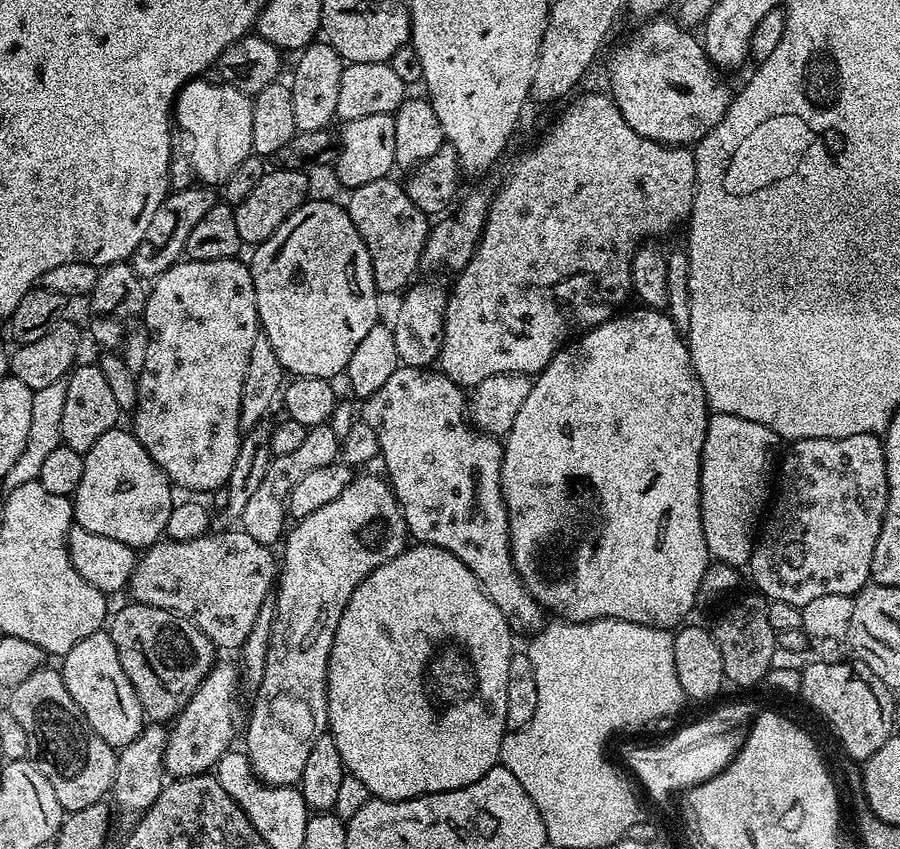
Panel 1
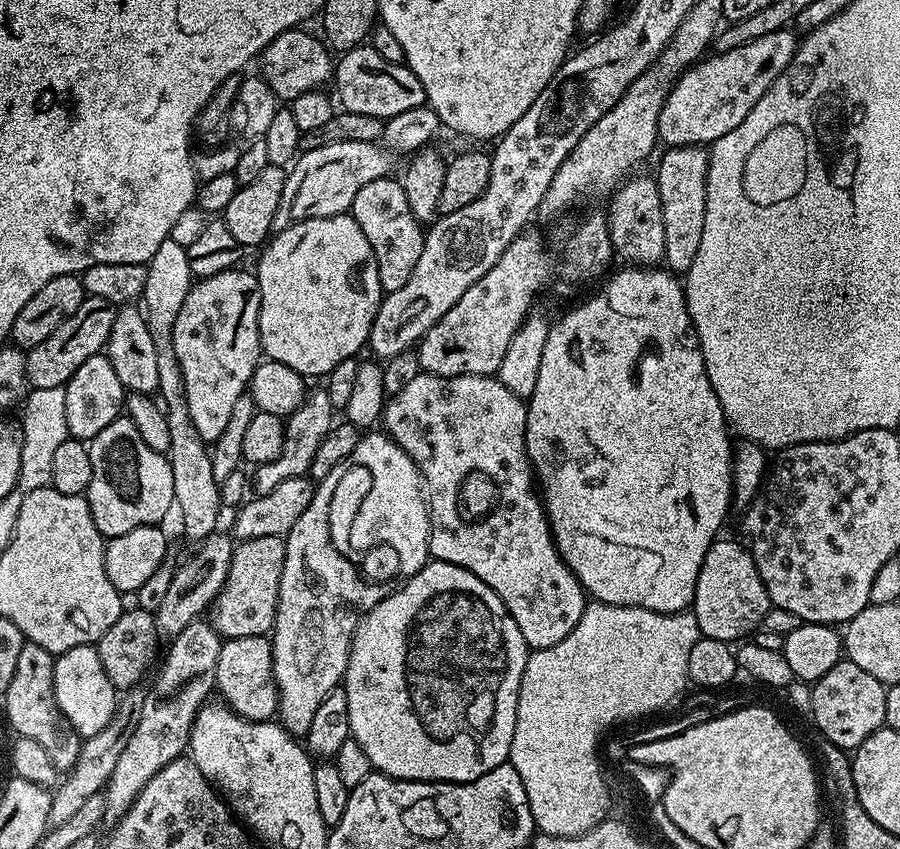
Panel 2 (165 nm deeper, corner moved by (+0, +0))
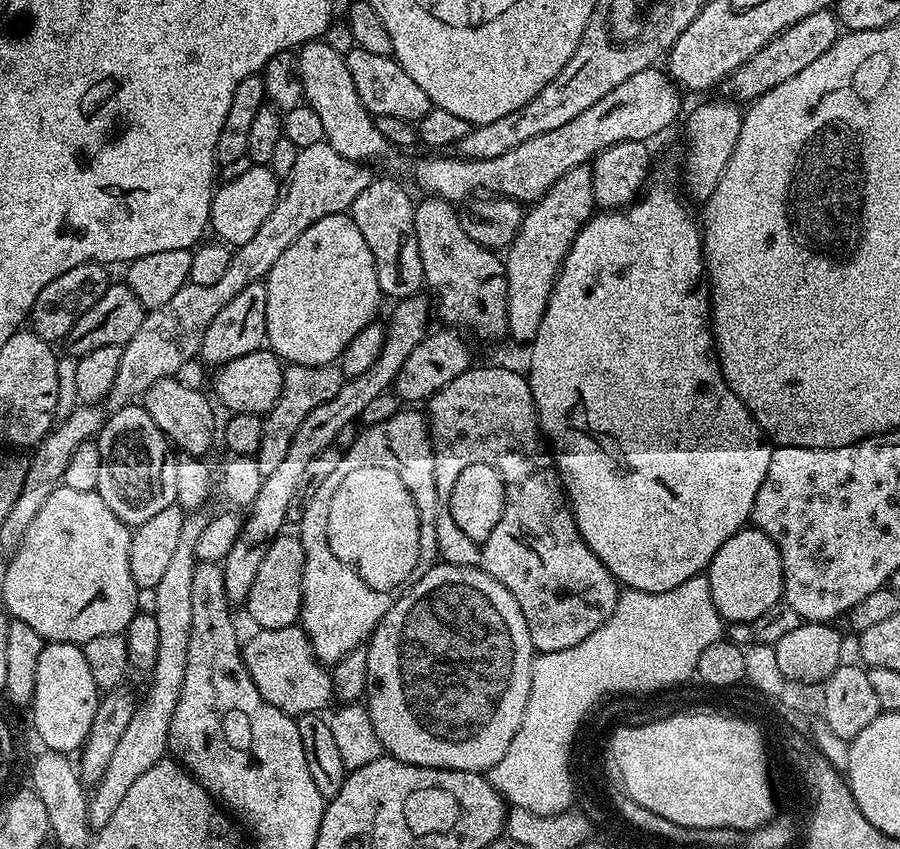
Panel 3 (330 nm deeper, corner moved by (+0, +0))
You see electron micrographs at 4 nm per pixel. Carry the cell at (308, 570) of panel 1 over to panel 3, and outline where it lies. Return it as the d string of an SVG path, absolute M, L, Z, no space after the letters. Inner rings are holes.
M397 410L393 416L382 422L365 427L357 440L341 455L334 474L318 486L314 498L304 511L304 517L298 521L298 535L304 551L304 574L302 576L302 607L299 623L308 635L308 641L316 659L325 666L338 663L350 650L361 647L371 637L378 622L394 606L394 602L386 602L378 590L370 590L370 586L358 576L358 572L334 554L330 538L326 534L326 514L332 492L338 482L356 466L390 466L396 468L396 476L400 476L402 494L416 494L416 504L420 508L422 522L422 540L430 546L430 554L438 554L436 550L436 483L434 482L434 454L432 438L428 430L425 413L404 412Z

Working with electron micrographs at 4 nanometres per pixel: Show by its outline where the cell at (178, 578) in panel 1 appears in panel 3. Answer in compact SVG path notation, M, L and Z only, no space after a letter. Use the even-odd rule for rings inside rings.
M281 534L266 550L266 559L262 562L254 586L246 601L248 616L261 628L290 628L299 621L302 607L302 576L304 574L304 551L299 535Z

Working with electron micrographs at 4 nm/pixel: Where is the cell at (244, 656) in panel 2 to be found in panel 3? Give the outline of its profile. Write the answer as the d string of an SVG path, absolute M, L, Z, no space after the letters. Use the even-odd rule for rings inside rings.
M303 627L261 628L253 631L249 640L242 644L246 670L258 686L258 694L278 706L287 716L297 717L307 712L323 713L328 703L333 703L332 674L316 659L312 644Z

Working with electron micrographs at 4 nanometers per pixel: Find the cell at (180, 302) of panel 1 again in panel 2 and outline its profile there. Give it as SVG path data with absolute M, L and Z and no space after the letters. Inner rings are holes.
M239 267L228 268L213 276L197 279L182 303L181 312L174 322L174 351L181 364L182 380L185 383L186 402L189 403L190 418L205 442L222 438L226 421L234 411L234 402L245 395L251 385L256 365L262 359L258 314L260 313L260 287L255 271L240 272Z

